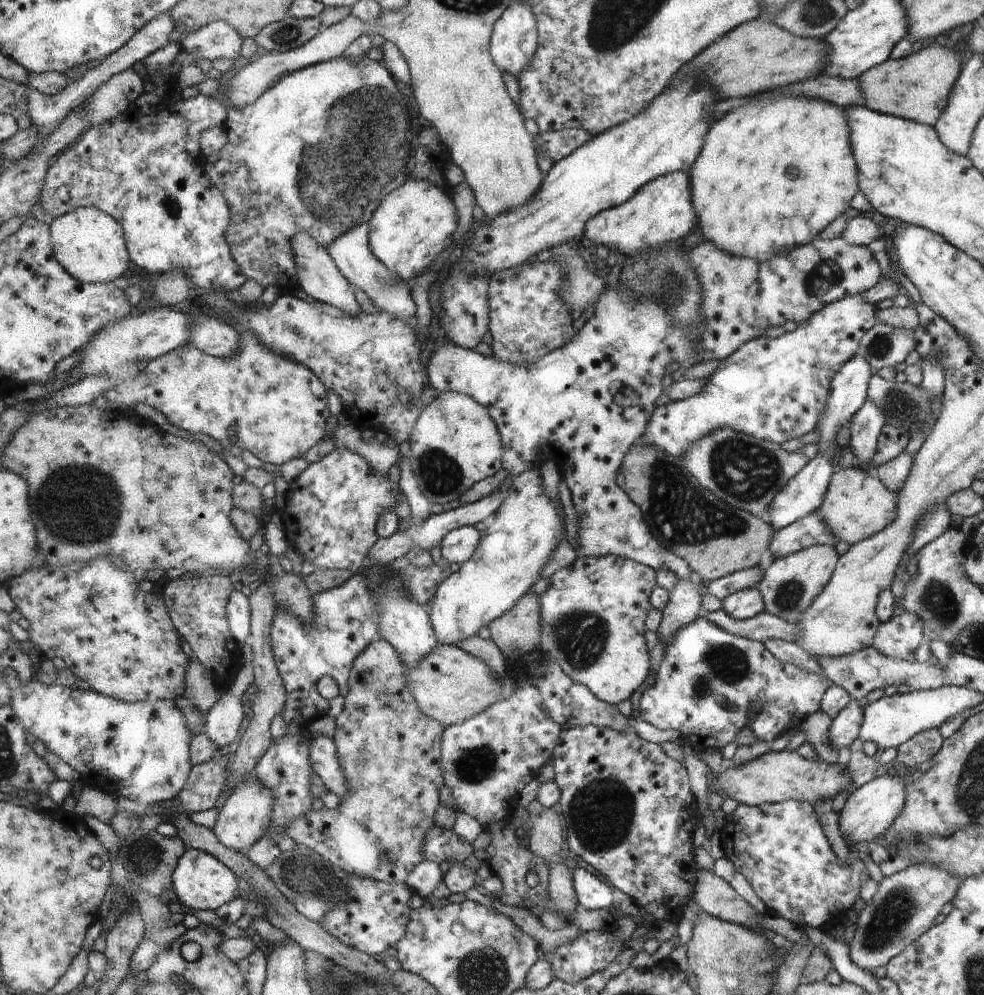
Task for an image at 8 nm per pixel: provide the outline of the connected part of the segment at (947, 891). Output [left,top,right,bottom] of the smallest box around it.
[849,864,964,973]

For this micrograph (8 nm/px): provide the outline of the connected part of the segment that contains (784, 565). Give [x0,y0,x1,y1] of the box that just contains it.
[756,545,838,622]

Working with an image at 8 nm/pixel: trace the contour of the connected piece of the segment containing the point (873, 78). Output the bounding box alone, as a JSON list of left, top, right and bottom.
[859,45,961,127]

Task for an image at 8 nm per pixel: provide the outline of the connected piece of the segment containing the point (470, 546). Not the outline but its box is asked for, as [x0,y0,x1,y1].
[440,525,481,563]

